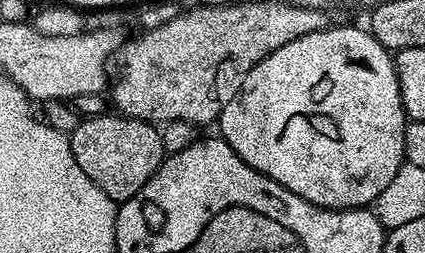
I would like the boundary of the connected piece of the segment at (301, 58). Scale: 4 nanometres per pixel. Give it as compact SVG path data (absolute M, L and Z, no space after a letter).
M331 25L308 33L304 37L296 37L296 41L288 41L288 45L280 45L276 53L264 57L264 61L257 63L247 73L237 96L226 103L220 116L220 124L222 123L220 135L228 145L232 145L232 149L248 166L264 173L272 181L284 185L284 189L304 197L306 201L317 207L331 207L334 211L344 211L347 207L369 208L377 204L380 193L388 189L392 177L396 177L398 170L404 166L406 157L404 137L407 122L408 116L406 106L402 103L395 56L387 51L386 47L374 35L371 35L365 26L337 27L337 25Z

